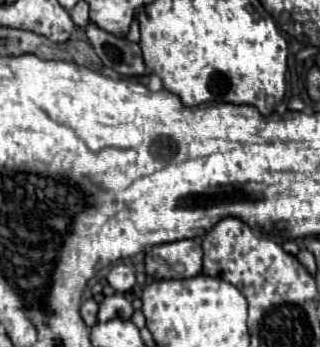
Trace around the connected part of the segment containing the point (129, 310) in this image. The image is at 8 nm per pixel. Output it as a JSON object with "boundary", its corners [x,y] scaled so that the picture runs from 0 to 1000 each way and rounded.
{"boundary":[[[350,847],[350,853],[325,853],[325,865],[313,870],[306,922],[313,922],[313,928],[338,928],[338,922],[350,922],[350,916],[406,922],[413,905],[419,905],[413,876],[406,876],[381,847]]]}

